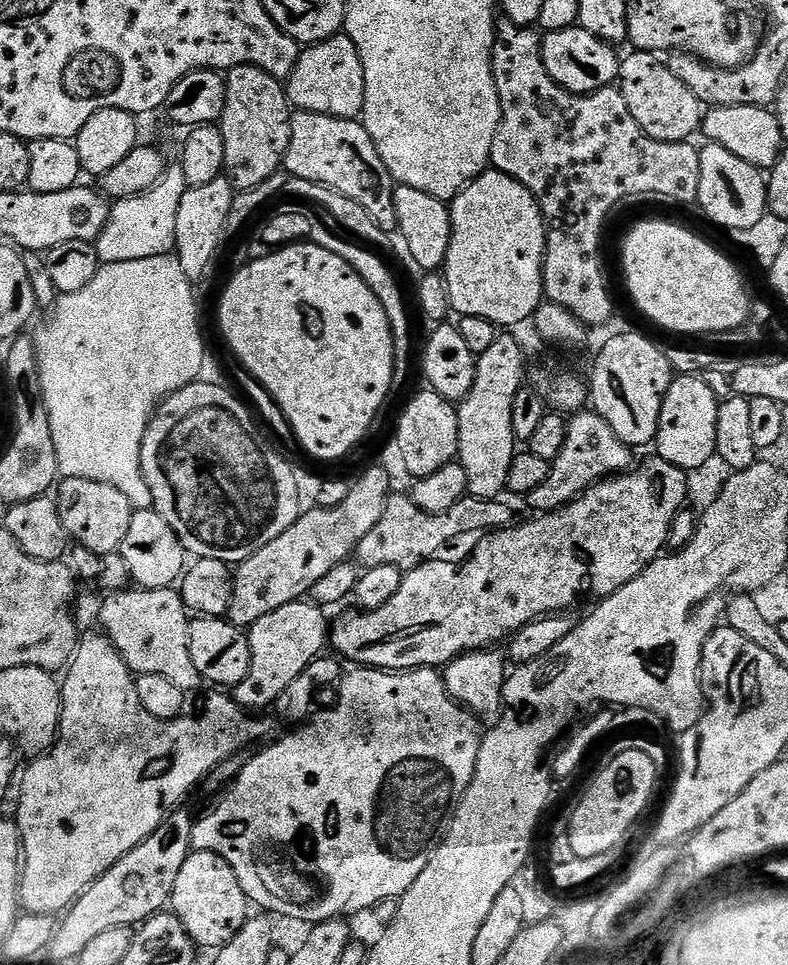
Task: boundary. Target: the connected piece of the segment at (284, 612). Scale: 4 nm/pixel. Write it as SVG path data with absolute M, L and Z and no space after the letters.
M307 599L295 600L286 606L278 606L274 614L266 614L266 618L258 618L258 622L250 625L246 632L250 646L250 670L234 688L234 699L241 708L271 709L278 694L282 694L282 690L286 690L286 686L302 674L302 670L320 659L330 640L330 620L324 614L325 609L319 604Z

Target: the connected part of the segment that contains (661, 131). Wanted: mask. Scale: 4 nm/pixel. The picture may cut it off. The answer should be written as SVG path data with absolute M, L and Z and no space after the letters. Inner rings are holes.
M639 50L629 51L629 56L626 55L620 61L620 75L618 77L618 87L620 93L626 98L626 106L630 110L630 114L634 114L634 122L638 122L638 126L642 126L642 130L646 134L650 134L650 138L654 138L658 142L688 142L693 139L692 135L699 133L702 128L702 106L698 102L698 98L694 98L694 94L690 94L689 88L679 80L674 78L674 74L668 69L667 63L657 53L641 52Z

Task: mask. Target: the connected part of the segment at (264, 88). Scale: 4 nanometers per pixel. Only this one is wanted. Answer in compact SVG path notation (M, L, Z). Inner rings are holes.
M243 64L237 68L228 69L224 85L226 86L226 106L218 121L225 147L223 171L233 188L246 192L262 185L262 182L266 182L272 174L284 168L284 155L290 146L293 109L288 103L285 85L270 74L266 74L266 70L253 64Z

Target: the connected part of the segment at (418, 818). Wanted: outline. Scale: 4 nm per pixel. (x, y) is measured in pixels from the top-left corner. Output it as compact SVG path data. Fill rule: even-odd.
M356 666L351 669L353 672L343 677L339 681L338 689L340 688L340 697L336 700L336 705L333 708L328 708L325 712L317 711L303 726L297 727L289 736L281 738L277 744L272 744L269 748L258 753L253 760L249 759L243 770L236 775L235 780L231 781L228 793L224 796L224 801L213 810L209 816L204 816L195 821L192 826L192 847L198 852L216 852L230 867L234 870L234 874L238 878L238 882L242 886L244 893L248 895L249 901L253 905L256 904L257 909L263 910L268 914L275 914L277 917L285 916L286 918L300 919L304 923L310 925L318 925L327 920L339 920L341 918L353 918L359 912L374 910L383 900L394 900L403 896L406 890L410 890L410 886L414 886L414 882L418 878L418 874L422 874L422 870L426 870L426 866L430 862L430 858L435 854L436 849L440 847L444 841L445 835L451 825L453 816L456 815L456 808L464 801L466 790L470 786L470 782L474 778L474 770L478 762L478 754L480 753L480 741L482 739L482 725L468 709L463 708L454 698L450 698L450 694L444 685L444 677L437 669L434 668L412 668L409 672L384 672L381 668L365 668Z

